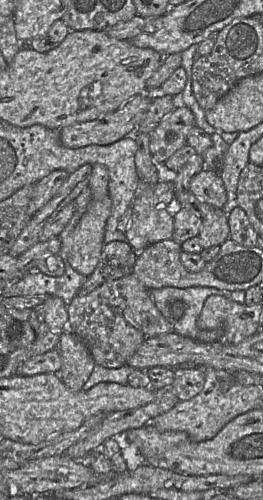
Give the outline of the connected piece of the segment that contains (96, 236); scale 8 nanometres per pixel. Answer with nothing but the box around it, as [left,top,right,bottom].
[67,164,112,277]

